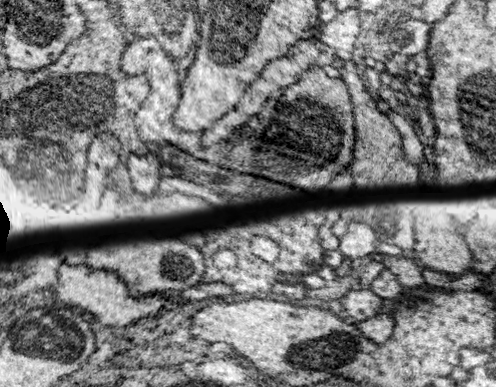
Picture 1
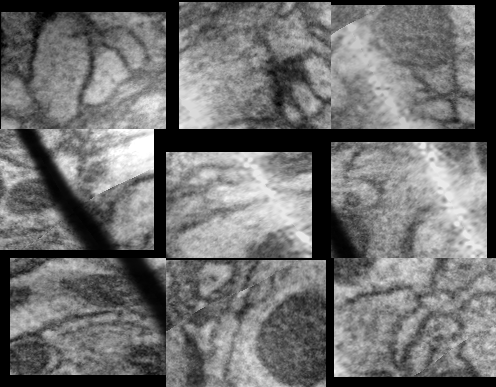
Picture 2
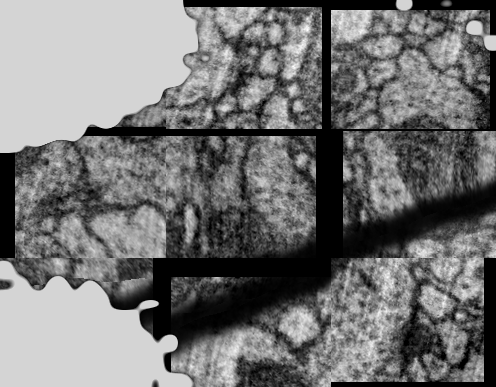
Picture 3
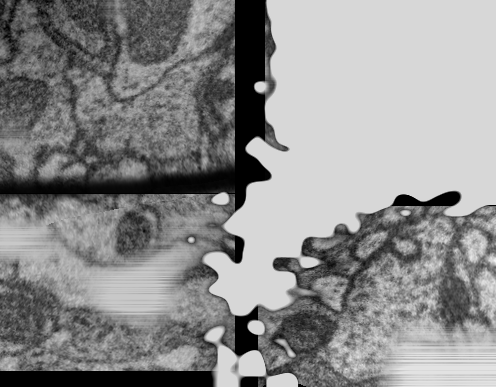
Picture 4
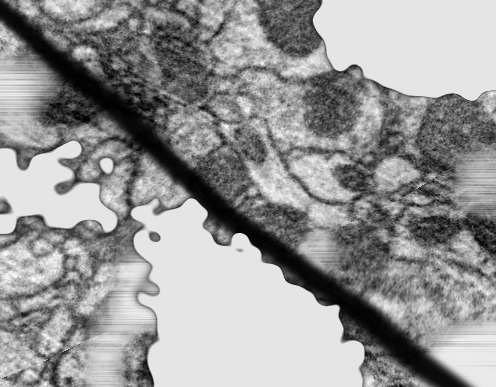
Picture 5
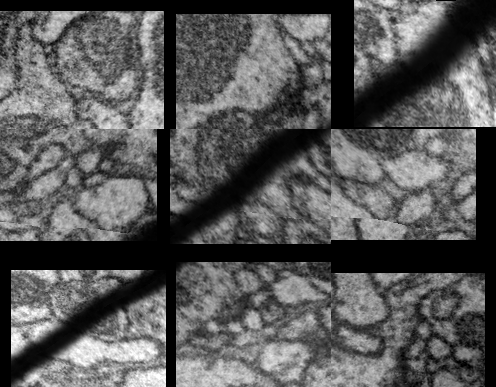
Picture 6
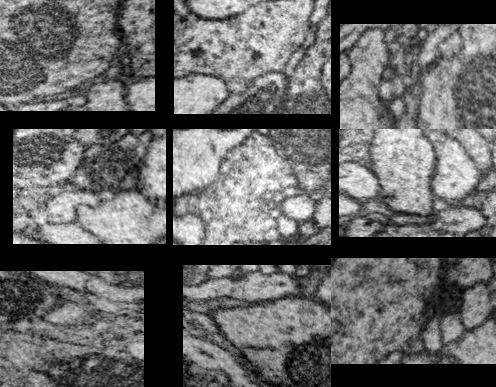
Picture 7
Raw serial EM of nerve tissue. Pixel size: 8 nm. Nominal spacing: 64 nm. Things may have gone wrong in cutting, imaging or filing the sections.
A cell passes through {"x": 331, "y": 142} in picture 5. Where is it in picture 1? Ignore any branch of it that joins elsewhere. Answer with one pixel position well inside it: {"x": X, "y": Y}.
{"x": 164, "y": 91}

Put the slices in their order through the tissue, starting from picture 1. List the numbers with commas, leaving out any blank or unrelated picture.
1, 6, 4, 3, 7, 2, 5

